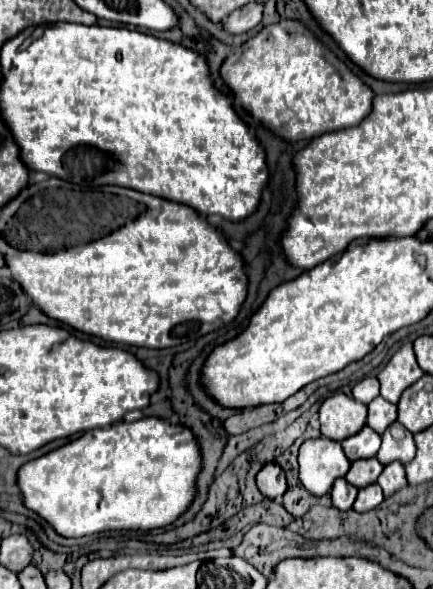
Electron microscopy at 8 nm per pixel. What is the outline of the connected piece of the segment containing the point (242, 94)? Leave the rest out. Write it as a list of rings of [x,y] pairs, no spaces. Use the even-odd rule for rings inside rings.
[[[296,20],[264,26],[254,38],[232,48],[220,66],[220,78],[252,118],[286,142],[356,126],[374,98],[362,80]]]

